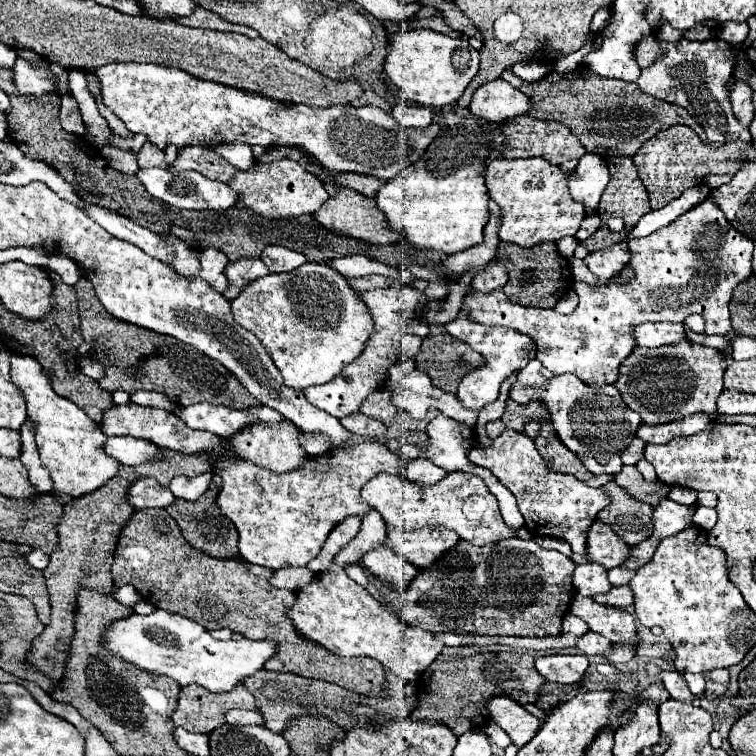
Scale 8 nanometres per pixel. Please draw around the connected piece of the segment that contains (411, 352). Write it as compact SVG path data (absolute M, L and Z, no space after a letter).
M405 333L401 340L401 350L403 357L413 359L418 354L421 347L421 338L411 333Z

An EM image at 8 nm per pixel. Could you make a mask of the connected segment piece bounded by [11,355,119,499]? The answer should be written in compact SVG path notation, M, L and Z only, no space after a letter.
M13 355L11 377L27 399L27 421L33 425L41 463L45 463L45 469L49 469L53 477L55 495L77 499L99 489L117 475L119 463L101 451L101 445L107 441L107 437L101 433L99 425L91 421L73 401L59 397L51 389L51 379L43 373L37 359L29 355Z

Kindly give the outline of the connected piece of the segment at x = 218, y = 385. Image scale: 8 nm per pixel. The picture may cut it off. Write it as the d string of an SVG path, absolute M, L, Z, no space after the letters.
M85 277L77 281L75 293L79 299L83 339L95 341L89 355L105 367L105 377L99 381L103 389L115 391L121 387L129 395L137 389L159 391L179 407L189 407L193 403L213 403L229 409L249 409L261 405L261 401L257 401L229 369L209 359L201 351L177 341L175 337L165 337L111 317L99 303L91 281Z

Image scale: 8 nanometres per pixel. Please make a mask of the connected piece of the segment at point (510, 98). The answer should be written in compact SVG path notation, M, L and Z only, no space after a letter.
M495 79L475 91L469 109L477 117L501 123L509 117L527 113L529 103L529 97L525 97L525 93L521 93L517 87L511 87L503 79Z

